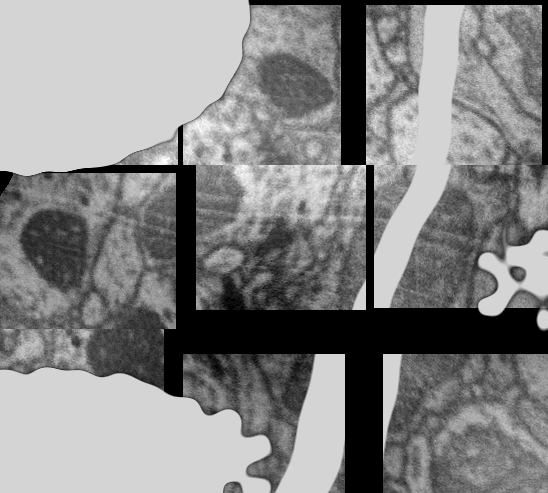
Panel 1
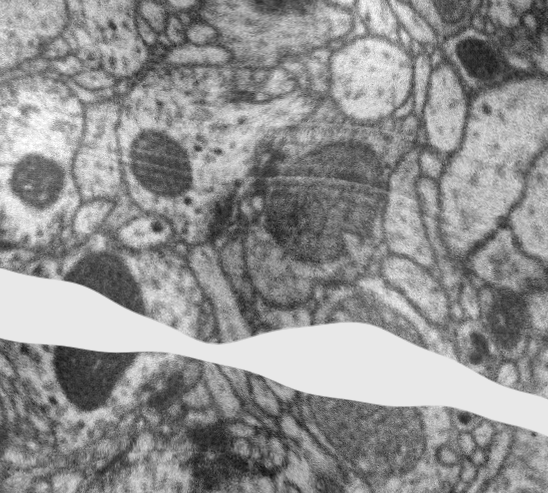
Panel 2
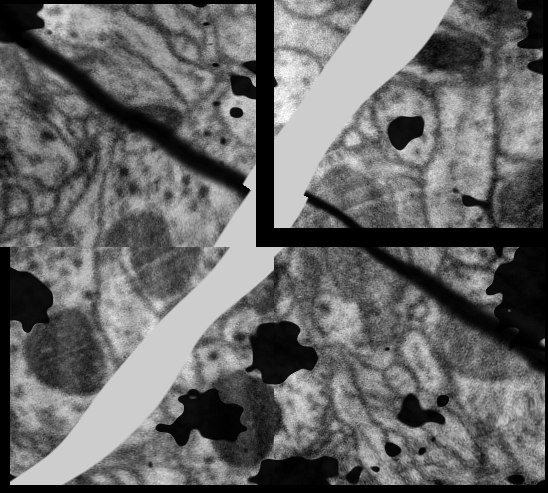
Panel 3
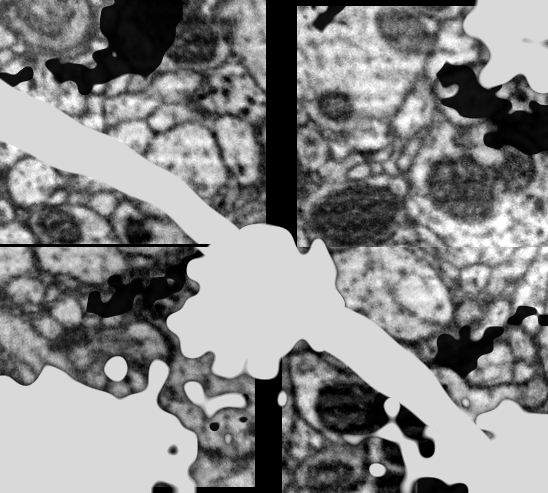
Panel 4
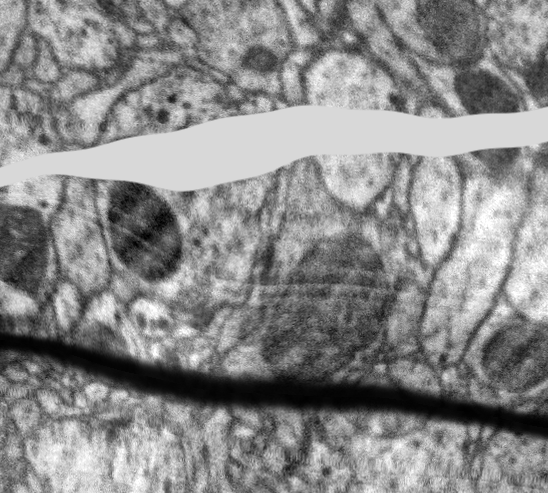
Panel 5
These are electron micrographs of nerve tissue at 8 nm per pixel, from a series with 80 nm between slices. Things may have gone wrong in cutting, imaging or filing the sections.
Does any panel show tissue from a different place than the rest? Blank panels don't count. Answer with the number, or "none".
4

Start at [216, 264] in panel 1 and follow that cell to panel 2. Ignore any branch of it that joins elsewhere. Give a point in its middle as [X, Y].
[145, 231]

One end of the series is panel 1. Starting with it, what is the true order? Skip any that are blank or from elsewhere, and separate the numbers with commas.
1, 3, 5, 2

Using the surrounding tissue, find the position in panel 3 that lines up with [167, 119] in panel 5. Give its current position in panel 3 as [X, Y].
[144, 179]

